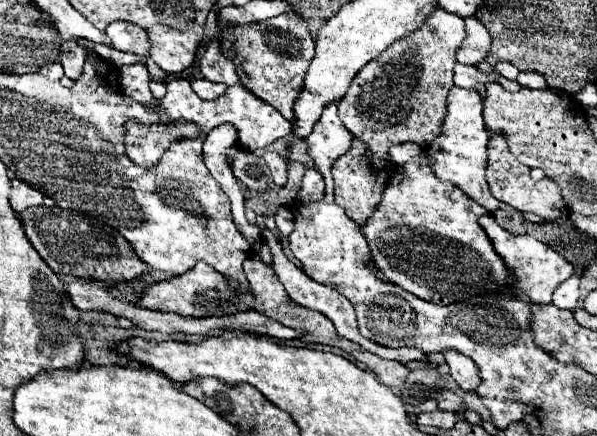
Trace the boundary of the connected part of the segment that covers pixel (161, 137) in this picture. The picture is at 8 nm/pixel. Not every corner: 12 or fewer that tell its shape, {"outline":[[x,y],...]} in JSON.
{"outline":[[193,121],[125,123],[129,159],[151,169],[173,141],[197,139]]}

